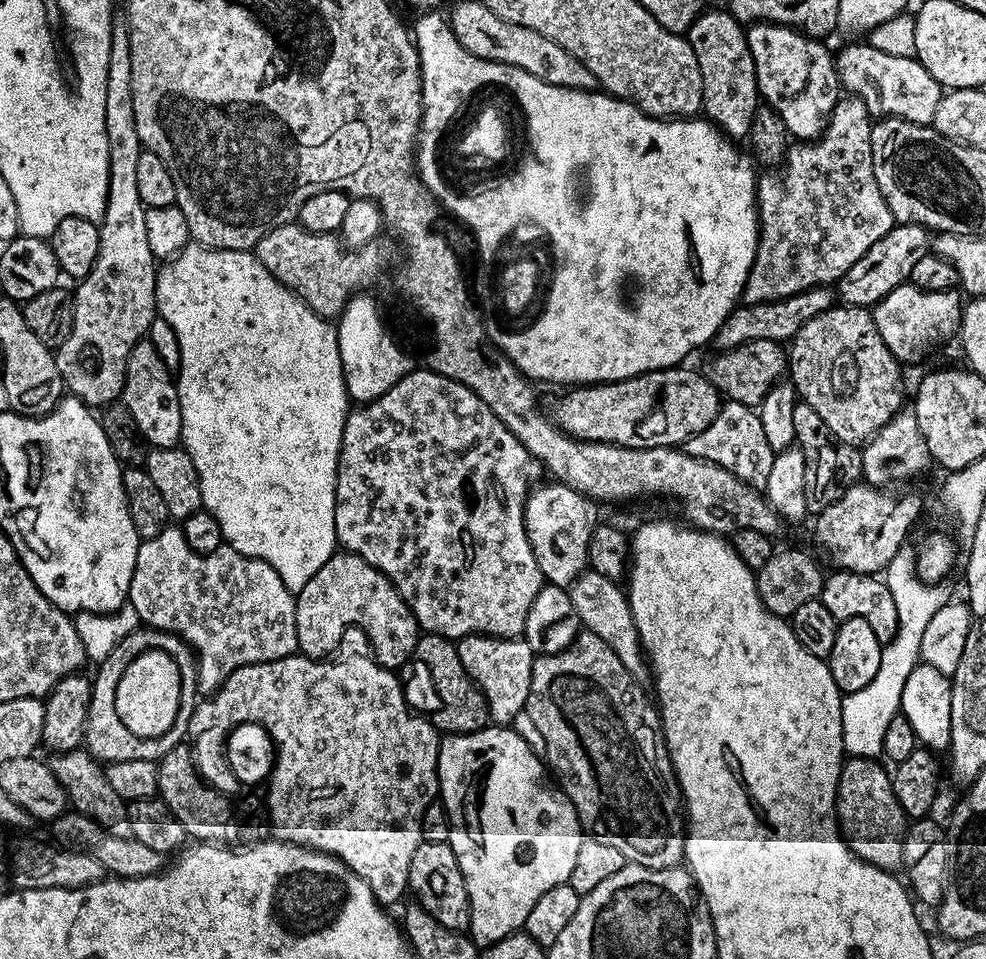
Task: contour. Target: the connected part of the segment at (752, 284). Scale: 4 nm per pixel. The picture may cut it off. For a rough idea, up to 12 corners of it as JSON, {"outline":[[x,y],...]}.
{"outline":[[837,103],[756,181],[743,303],[837,280],[892,228],[873,117]]}

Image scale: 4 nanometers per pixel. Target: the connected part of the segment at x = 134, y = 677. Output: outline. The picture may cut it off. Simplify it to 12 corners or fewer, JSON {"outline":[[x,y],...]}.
{"outline":[[144,646],[126,660],[112,708],[148,742],[176,726],[175,655]]}

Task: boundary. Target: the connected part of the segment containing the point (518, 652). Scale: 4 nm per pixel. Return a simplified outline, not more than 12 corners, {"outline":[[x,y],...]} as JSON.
{"outline":[[463,636],[455,646],[489,721],[526,709],[537,653],[523,638]]}

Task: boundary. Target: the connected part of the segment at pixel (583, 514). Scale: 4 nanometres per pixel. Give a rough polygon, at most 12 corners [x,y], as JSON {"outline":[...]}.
{"outline":[[559,482],[533,487],[526,538],[545,581],[589,567],[598,504]]}

